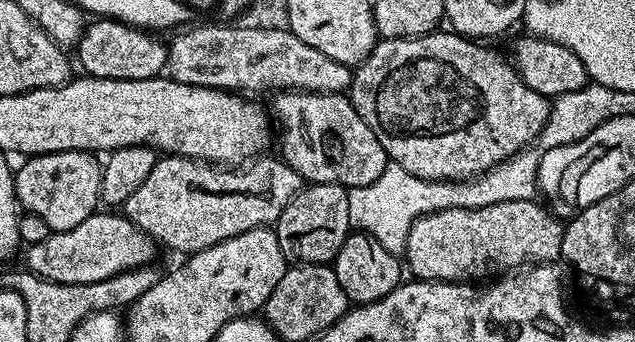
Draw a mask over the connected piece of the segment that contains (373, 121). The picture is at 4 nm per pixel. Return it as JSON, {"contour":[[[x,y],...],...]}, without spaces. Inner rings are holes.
{"contour":[[[435,30],[426,36],[417,36],[411,40],[384,40],[379,39],[374,45],[372,54],[363,64],[357,65],[353,69],[353,80],[348,89],[348,97],[354,104],[355,110],[364,118],[364,122],[372,128],[372,134],[380,138],[380,146],[384,146],[387,157],[393,163],[398,164],[408,174],[416,174],[425,180],[452,180],[461,182],[473,180],[482,176],[485,172],[491,172],[497,164],[502,164],[511,156],[521,152],[523,148],[533,145],[538,136],[544,130],[546,119],[550,113],[551,101],[547,97],[536,94],[532,86],[528,86],[518,76],[518,70],[513,63],[508,62],[498,52],[493,52],[490,48],[485,48],[485,43],[475,42],[473,39],[458,35],[453,30]]]}

